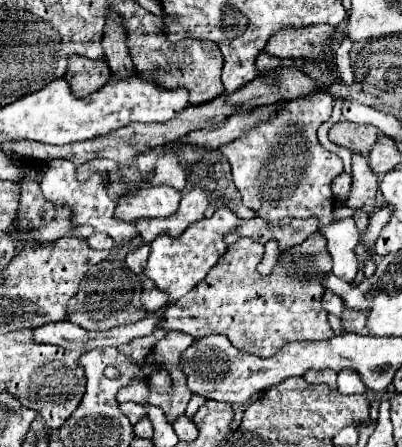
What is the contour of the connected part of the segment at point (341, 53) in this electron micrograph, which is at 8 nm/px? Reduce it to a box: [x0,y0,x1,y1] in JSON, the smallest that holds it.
[335,37,354,86]

